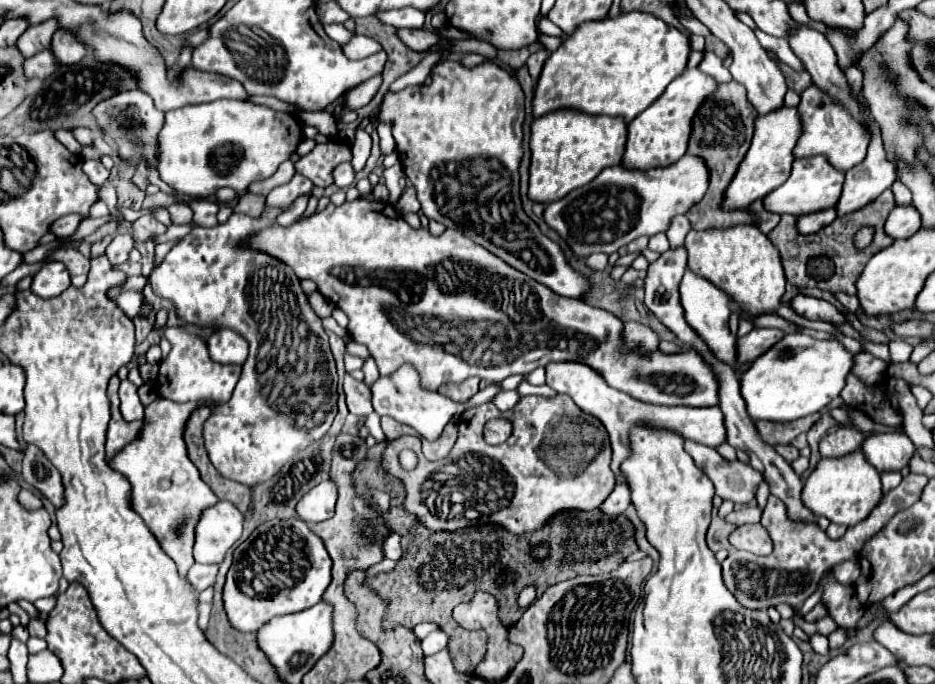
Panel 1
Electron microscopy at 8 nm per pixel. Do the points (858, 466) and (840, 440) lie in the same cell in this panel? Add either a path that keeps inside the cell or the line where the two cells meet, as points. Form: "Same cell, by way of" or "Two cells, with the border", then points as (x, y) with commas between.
Two cells, with the border (822, 458), (844, 457), (845, 455), (848, 455), (850, 452), (862, 448)

